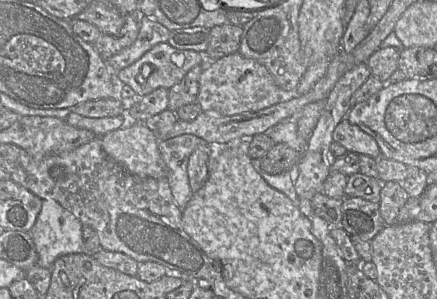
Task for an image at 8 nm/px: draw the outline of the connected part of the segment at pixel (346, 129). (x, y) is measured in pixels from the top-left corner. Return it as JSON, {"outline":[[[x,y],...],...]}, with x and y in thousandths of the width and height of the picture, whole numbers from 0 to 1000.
{"outline":[[[785,398],[760,445],[764,475],[783,485],[796,508],[840,518],[856,532],[872,525],[870,495],[854,458]]]}

